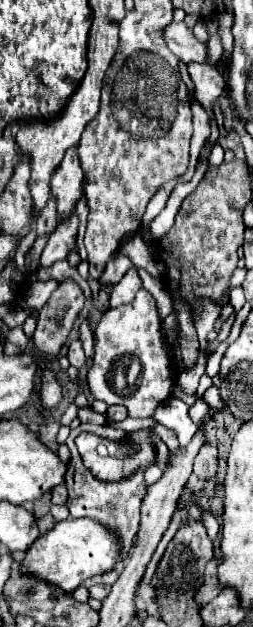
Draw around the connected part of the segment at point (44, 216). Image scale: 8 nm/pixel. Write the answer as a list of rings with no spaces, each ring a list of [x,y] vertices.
[[[52,196],[50,202],[46,204],[46,208],[38,214],[36,218],[36,232],[38,236],[44,236],[44,234],[50,234],[58,224],[58,216],[56,216],[56,198]]]

